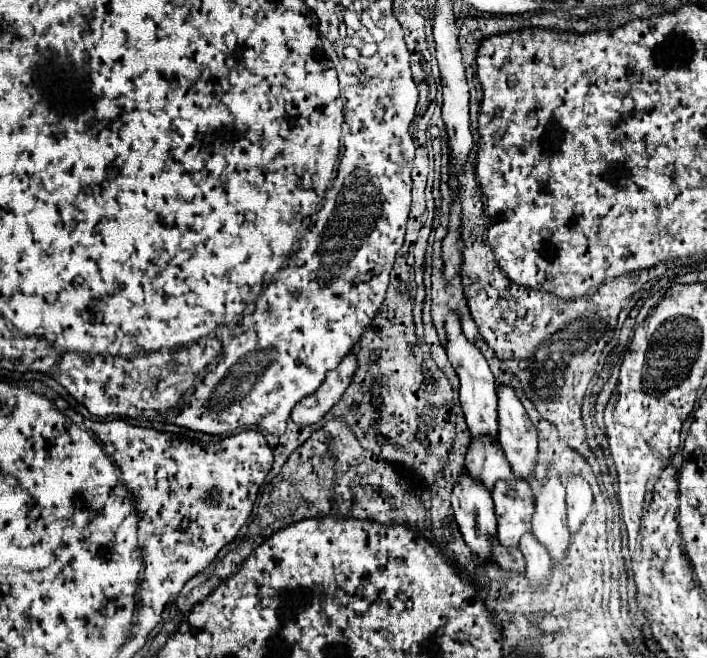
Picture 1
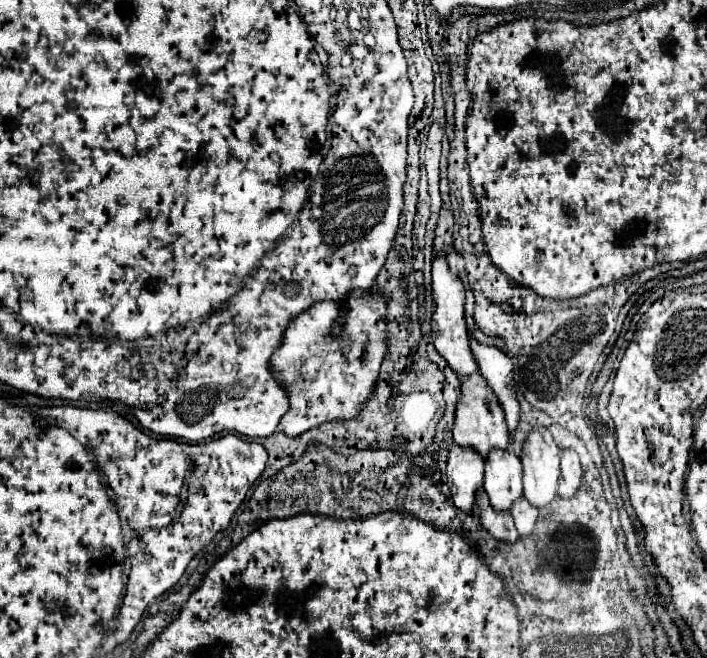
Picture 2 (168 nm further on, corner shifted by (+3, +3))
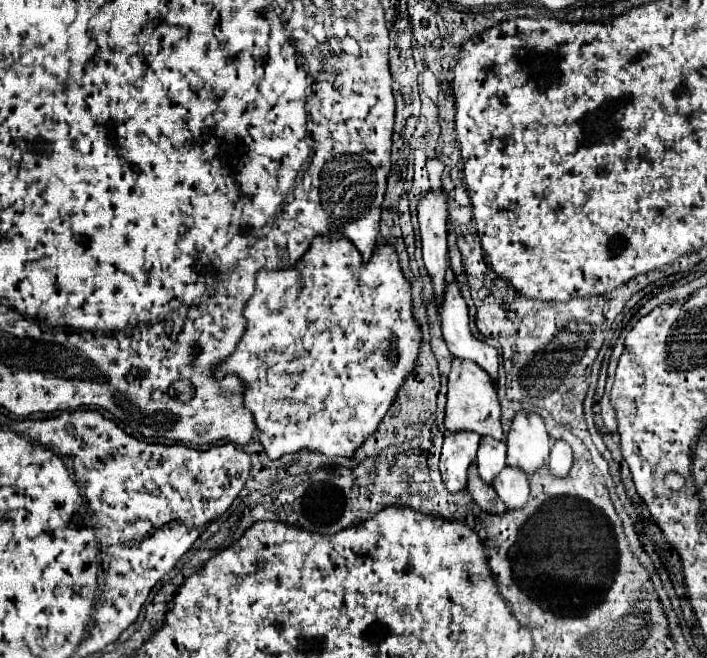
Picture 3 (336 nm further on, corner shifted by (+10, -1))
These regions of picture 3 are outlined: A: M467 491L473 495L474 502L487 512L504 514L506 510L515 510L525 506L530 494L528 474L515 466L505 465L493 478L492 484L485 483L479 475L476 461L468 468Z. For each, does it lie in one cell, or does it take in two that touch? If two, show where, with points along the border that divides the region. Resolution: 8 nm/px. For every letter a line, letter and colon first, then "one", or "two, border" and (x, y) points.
A: two, border (492, 484), (492, 488), (507, 509)

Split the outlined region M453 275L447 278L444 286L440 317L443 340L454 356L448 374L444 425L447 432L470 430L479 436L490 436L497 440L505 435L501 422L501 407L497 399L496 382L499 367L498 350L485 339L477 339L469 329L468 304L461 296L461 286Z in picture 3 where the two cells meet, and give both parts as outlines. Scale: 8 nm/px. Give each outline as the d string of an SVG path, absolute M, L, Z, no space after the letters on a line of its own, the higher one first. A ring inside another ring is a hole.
M453 275L447 278L444 286L442 303L439 304L443 340L445 340L450 354L452 354L454 358L472 360L473 362L477 363L478 366L481 366L483 370L487 371L489 376L492 376L493 382L496 384L498 378L497 371L500 361L498 359L498 350L496 350L494 346L491 346L489 343L487 343L487 340L483 338L477 339L471 333L471 330L469 329L468 304L465 300L463 300L463 296L461 296L461 286L457 281L458 280L456 280Z
M453 358L448 374L448 391L446 394L444 425L447 432L470 430L479 436L490 436L497 440L505 435L501 422L501 407L497 399L496 385L492 376L472 360Z

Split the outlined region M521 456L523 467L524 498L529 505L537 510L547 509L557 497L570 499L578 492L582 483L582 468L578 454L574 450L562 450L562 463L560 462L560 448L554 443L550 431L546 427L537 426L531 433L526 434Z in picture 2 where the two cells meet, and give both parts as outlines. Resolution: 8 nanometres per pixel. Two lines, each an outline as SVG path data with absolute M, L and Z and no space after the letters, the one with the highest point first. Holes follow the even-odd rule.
M537 426L531 433L526 434L521 456L523 467L524 498L529 505L537 510L547 509L552 501L558 497L558 481L560 477L560 448L554 443L550 431L546 427Z
M562 450L560 477L558 481L558 496L564 499L574 497L582 483L582 468L578 454L574 450Z

